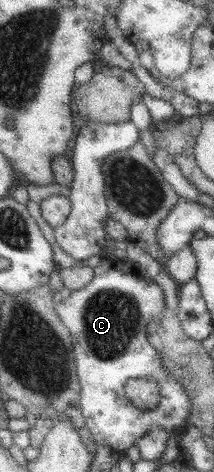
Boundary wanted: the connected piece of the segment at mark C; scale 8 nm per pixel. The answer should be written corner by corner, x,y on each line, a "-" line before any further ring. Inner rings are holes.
99,259
98,264
93,267
92,279
86,287
79,290
60,288
58,292
53,293
52,302
60,322
66,327
72,341
74,365
81,387
79,408
84,421
83,431
92,435
92,441
97,447
110,447
122,454
136,439
140,439
146,431
154,427
172,432
187,422
191,403
183,387
162,368
158,352
146,339
148,322
154,317
158,318
166,307
162,289
145,275
142,269
128,259
-
131,377
146,377
157,382
161,398
152,413
134,407
124,396
122,390
124,383

